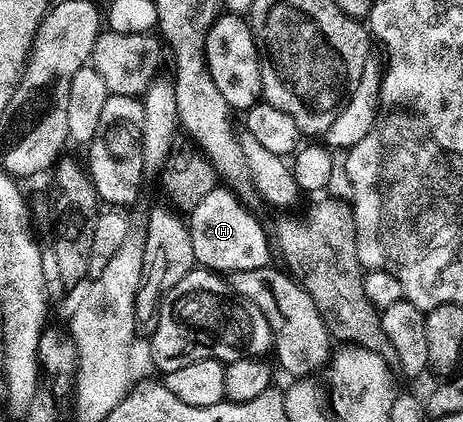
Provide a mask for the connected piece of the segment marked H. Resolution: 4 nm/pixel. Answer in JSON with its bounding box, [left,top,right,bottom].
[187,188,272,275]

